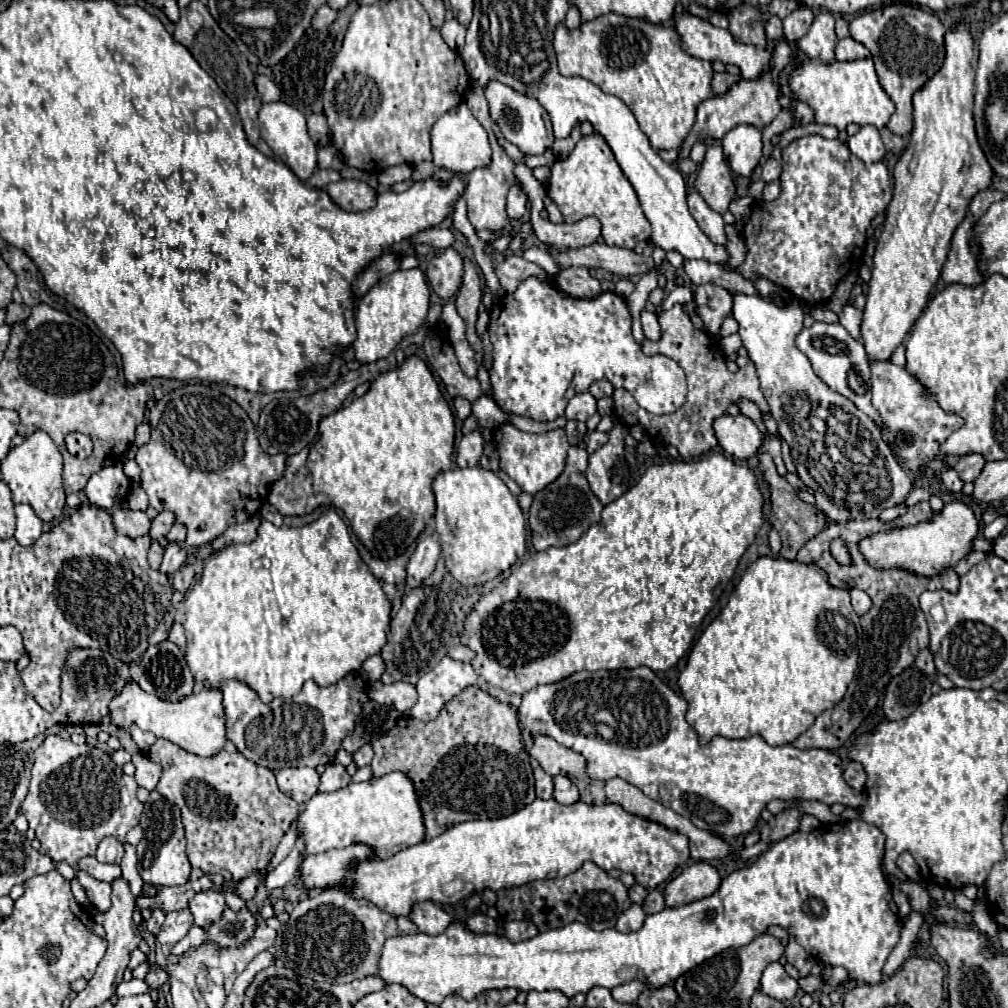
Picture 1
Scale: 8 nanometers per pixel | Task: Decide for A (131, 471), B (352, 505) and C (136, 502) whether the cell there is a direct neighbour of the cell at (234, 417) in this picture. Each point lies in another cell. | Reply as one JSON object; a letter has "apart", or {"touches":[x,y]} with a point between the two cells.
{"A":{"touches":[141,470]},"B":{"touches":[275,481]},"C":{"touches":[145,493]}}

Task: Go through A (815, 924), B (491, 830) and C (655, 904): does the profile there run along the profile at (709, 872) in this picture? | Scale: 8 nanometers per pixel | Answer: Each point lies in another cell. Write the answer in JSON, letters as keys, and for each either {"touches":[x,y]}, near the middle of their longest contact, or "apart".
{"A":{"touches":[697,899]},"B":{"touches":[675,874]},"C":{"touches":[663,897]}}

